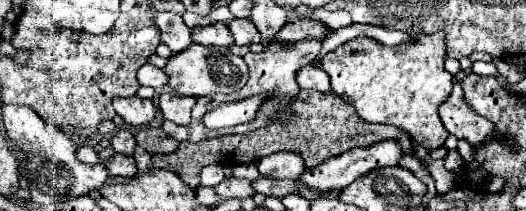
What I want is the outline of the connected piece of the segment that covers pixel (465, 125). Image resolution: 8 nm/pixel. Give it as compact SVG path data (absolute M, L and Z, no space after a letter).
M458 82L454 83L448 101L444 101L438 111L446 131L456 135L458 139L470 141L470 145L474 147L488 139L490 133L494 133L494 125L490 121L470 111L462 97L462 87Z

